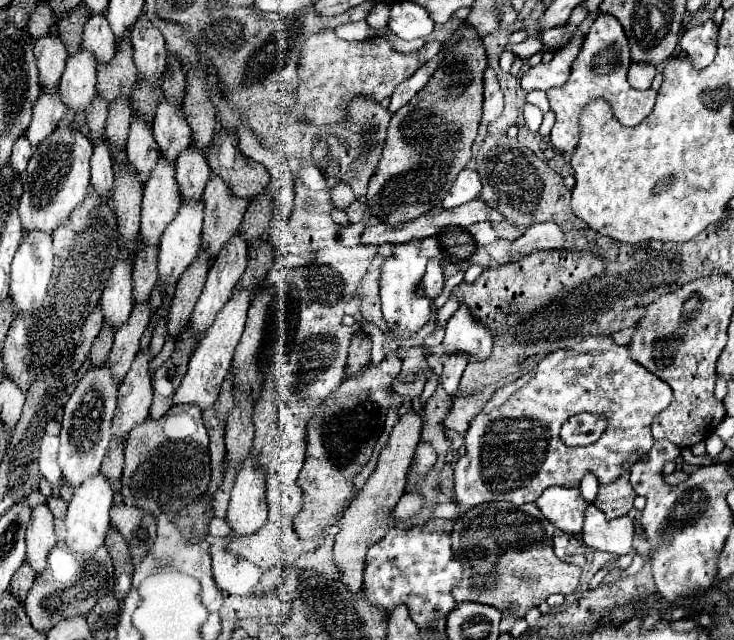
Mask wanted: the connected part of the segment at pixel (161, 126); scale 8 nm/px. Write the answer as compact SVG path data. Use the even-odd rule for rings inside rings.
M161 101L153 123L157 151L171 165L175 165L181 151L191 145L191 129L187 127L187 121L181 113L183 111L171 101Z

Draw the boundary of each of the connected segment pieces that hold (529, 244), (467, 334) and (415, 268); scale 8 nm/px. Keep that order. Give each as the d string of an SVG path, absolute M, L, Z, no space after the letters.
M539 223L525 231L521 239L517 239L511 247L511 253L521 251L523 255L531 253L531 249L563 249L565 235L557 223Z
M459 307L445 325L445 353L465 353L475 359L489 359L493 337L487 327L475 323L467 307Z
M415 243L395 245L391 255L381 265L379 297L381 297L383 319L387 323L387 331L399 341L415 335L431 317L431 301L415 293L415 287L425 273L425 265L427 265L427 259L419 255L419 247Z

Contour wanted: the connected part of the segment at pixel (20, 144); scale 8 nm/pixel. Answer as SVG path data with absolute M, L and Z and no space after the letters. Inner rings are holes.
M23 135L15 145L13 145L13 155L11 155L11 161L9 161L9 165L11 165L11 169L15 171L15 175L21 175L25 169L27 169L27 163L29 163L29 159L31 159L31 147L29 147L29 143L27 143L27 137Z

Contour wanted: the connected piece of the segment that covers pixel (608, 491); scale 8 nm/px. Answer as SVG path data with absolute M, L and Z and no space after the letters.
M623 473L615 483L599 487L593 505L601 509L607 517L621 517L627 515L629 509L633 509L633 499L635 491L629 483L629 473Z

